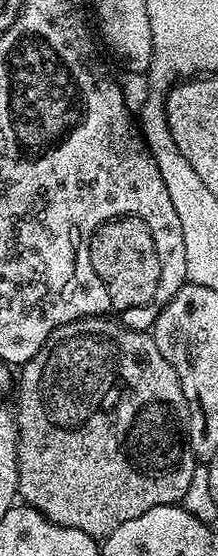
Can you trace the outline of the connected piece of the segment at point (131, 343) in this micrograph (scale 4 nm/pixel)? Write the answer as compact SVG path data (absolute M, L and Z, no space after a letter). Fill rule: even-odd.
M86 316L70 324L59 326L47 338L45 345L20 369L17 392L17 494L30 508L39 510L51 522L59 526L67 526L71 530L83 530L83 534L94 538L109 536L123 522L131 522L131 518L139 518L139 514L147 514L147 510L167 506L180 505L181 500L189 492L193 484L193 464L195 457L189 449L187 425L189 411L187 398L183 398L183 386L179 382L179 374L159 354L159 346L155 346L152 335L148 331L137 332L134 328L126 328L120 319L109 320L105 316Z

